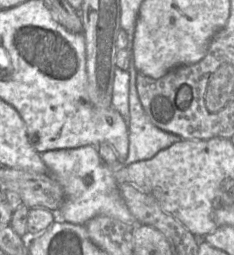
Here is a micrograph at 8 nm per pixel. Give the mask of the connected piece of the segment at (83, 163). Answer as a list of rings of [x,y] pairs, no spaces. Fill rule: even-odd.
[[[86,145],[78,148],[48,150],[40,153],[41,159],[49,170],[50,175],[61,185],[64,200],[58,209],[58,216],[64,221],[77,225],[85,225],[96,216],[109,216],[136,227],[145,225],[137,222],[126,206],[119,184],[112,170],[98,154],[97,147]],[[90,175],[92,183],[86,185],[84,177]]]

